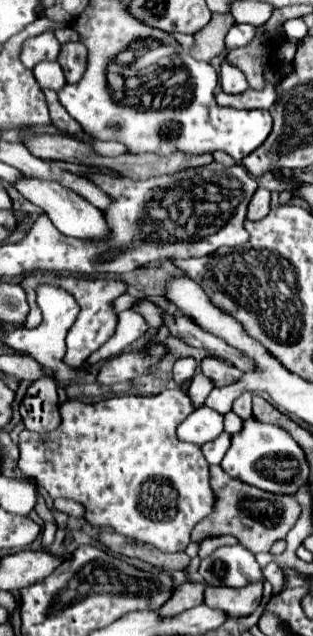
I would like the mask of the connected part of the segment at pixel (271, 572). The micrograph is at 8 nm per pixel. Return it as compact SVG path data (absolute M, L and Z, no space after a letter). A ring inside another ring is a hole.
M269 563L269 565L263 567L261 571L263 571L263 577L273 583L273 595L277 595L277 593L281 591L281 585L283 585L283 579L285 579L281 567L279 567L277 563Z

